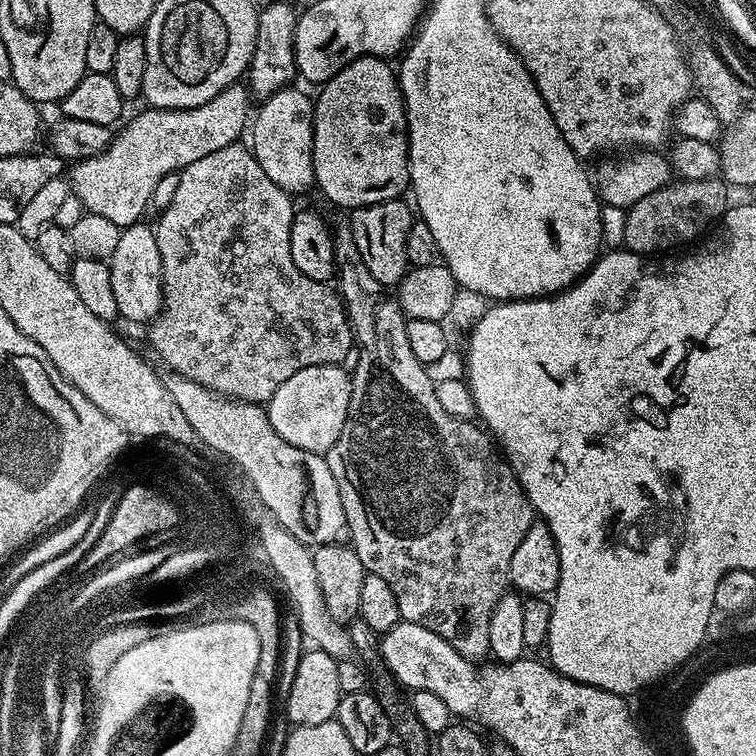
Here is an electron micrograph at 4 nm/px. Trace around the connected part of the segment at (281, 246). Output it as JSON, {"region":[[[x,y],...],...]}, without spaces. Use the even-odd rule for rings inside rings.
{"region":[[[237,142],[230,146],[222,146],[222,150],[214,150],[214,154],[206,154],[206,158],[198,158],[198,162],[190,162],[190,166],[186,166],[179,171],[178,190],[174,192],[174,198],[171,199],[170,204],[159,213],[160,221],[154,224],[156,241],[158,242],[158,254],[162,262],[164,301],[160,307],[160,313],[150,321],[149,328],[152,329],[148,332],[148,340],[152,343],[153,350],[160,355],[161,362],[166,366],[165,369],[177,372],[180,376],[185,376],[194,382],[198,382],[202,386],[214,390],[219,396],[229,396],[231,400],[245,400],[251,404],[264,404],[270,400],[282,382],[286,382],[288,378],[293,377],[294,374],[298,373],[298,370],[302,370],[304,367],[322,366],[323,364],[343,365],[345,363],[344,359],[348,356],[348,351],[350,351],[349,356],[353,351],[354,341],[352,338],[352,328],[348,325],[348,316],[344,313],[344,301],[340,299],[339,295],[325,281],[306,278],[306,274],[302,274],[302,270],[298,270],[298,266],[294,266],[294,254],[290,254],[290,226],[292,225],[292,217],[294,215],[294,207],[292,208],[293,197],[289,193],[283,192],[274,182],[270,182],[270,177],[266,175],[266,170],[262,170],[262,166],[258,166],[258,158],[252,153],[251,147],[244,145],[243,148],[242,145],[243,143]]]}

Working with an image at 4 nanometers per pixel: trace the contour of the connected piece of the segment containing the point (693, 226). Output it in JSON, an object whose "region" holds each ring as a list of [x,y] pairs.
{"region":[[[719,177],[680,180],[639,199],[625,213],[623,247],[640,255],[654,256],[676,250],[715,225],[730,206],[729,185]]]}

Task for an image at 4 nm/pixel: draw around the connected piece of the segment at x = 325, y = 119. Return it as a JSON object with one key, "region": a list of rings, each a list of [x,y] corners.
{"region":[[[362,56],[351,61],[344,68],[338,70],[333,77],[322,84],[319,89],[320,97],[317,95],[314,100],[314,111],[312,121],[314,122],[314,174],[316,175],[315,187],[320,188],[320,192],[332,204],[337,204],[340,208],[355,210],[367,204],[377,204],[383,200],[394,200],[401,195],[400,191],[405,191],[409,183],[408,178],[408,123],[406,122],[406,112],[404,110],[404,99],[400,89],[398,72],[392,68],[387,59],[382,56]]]}

